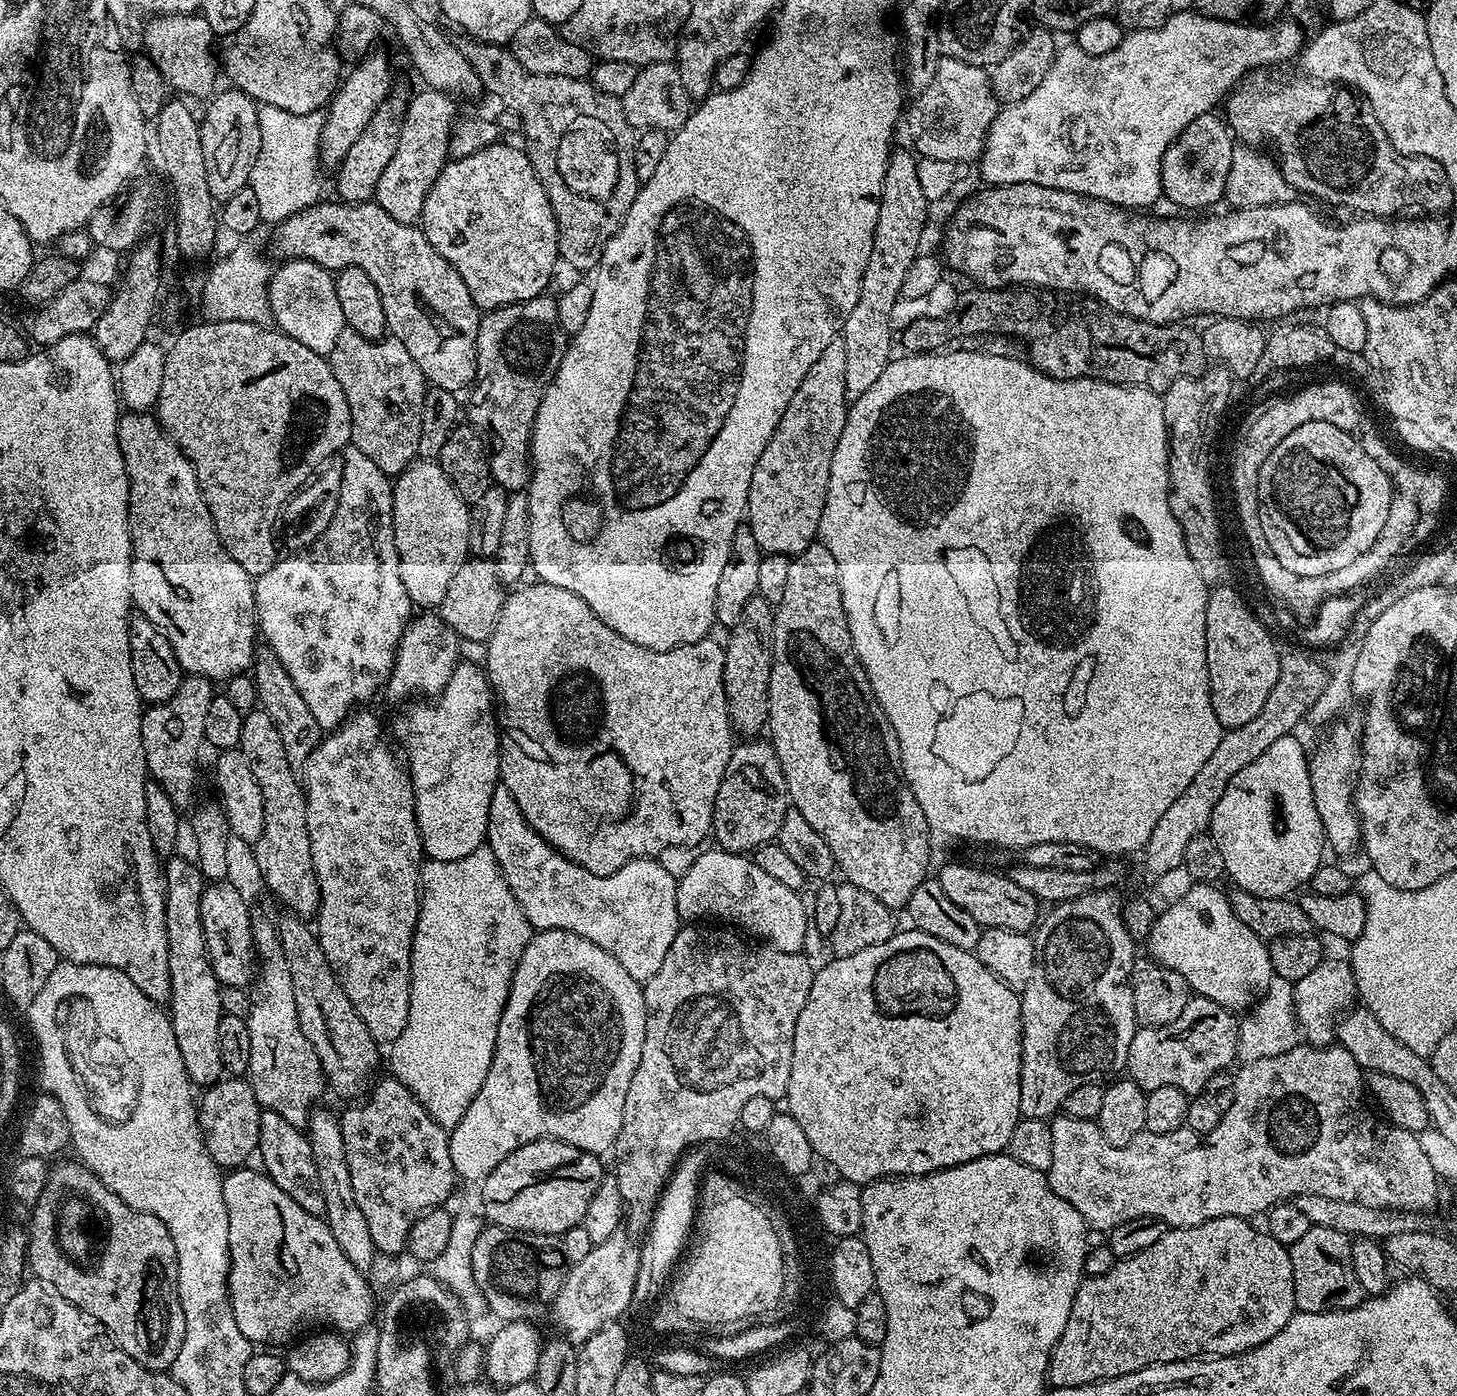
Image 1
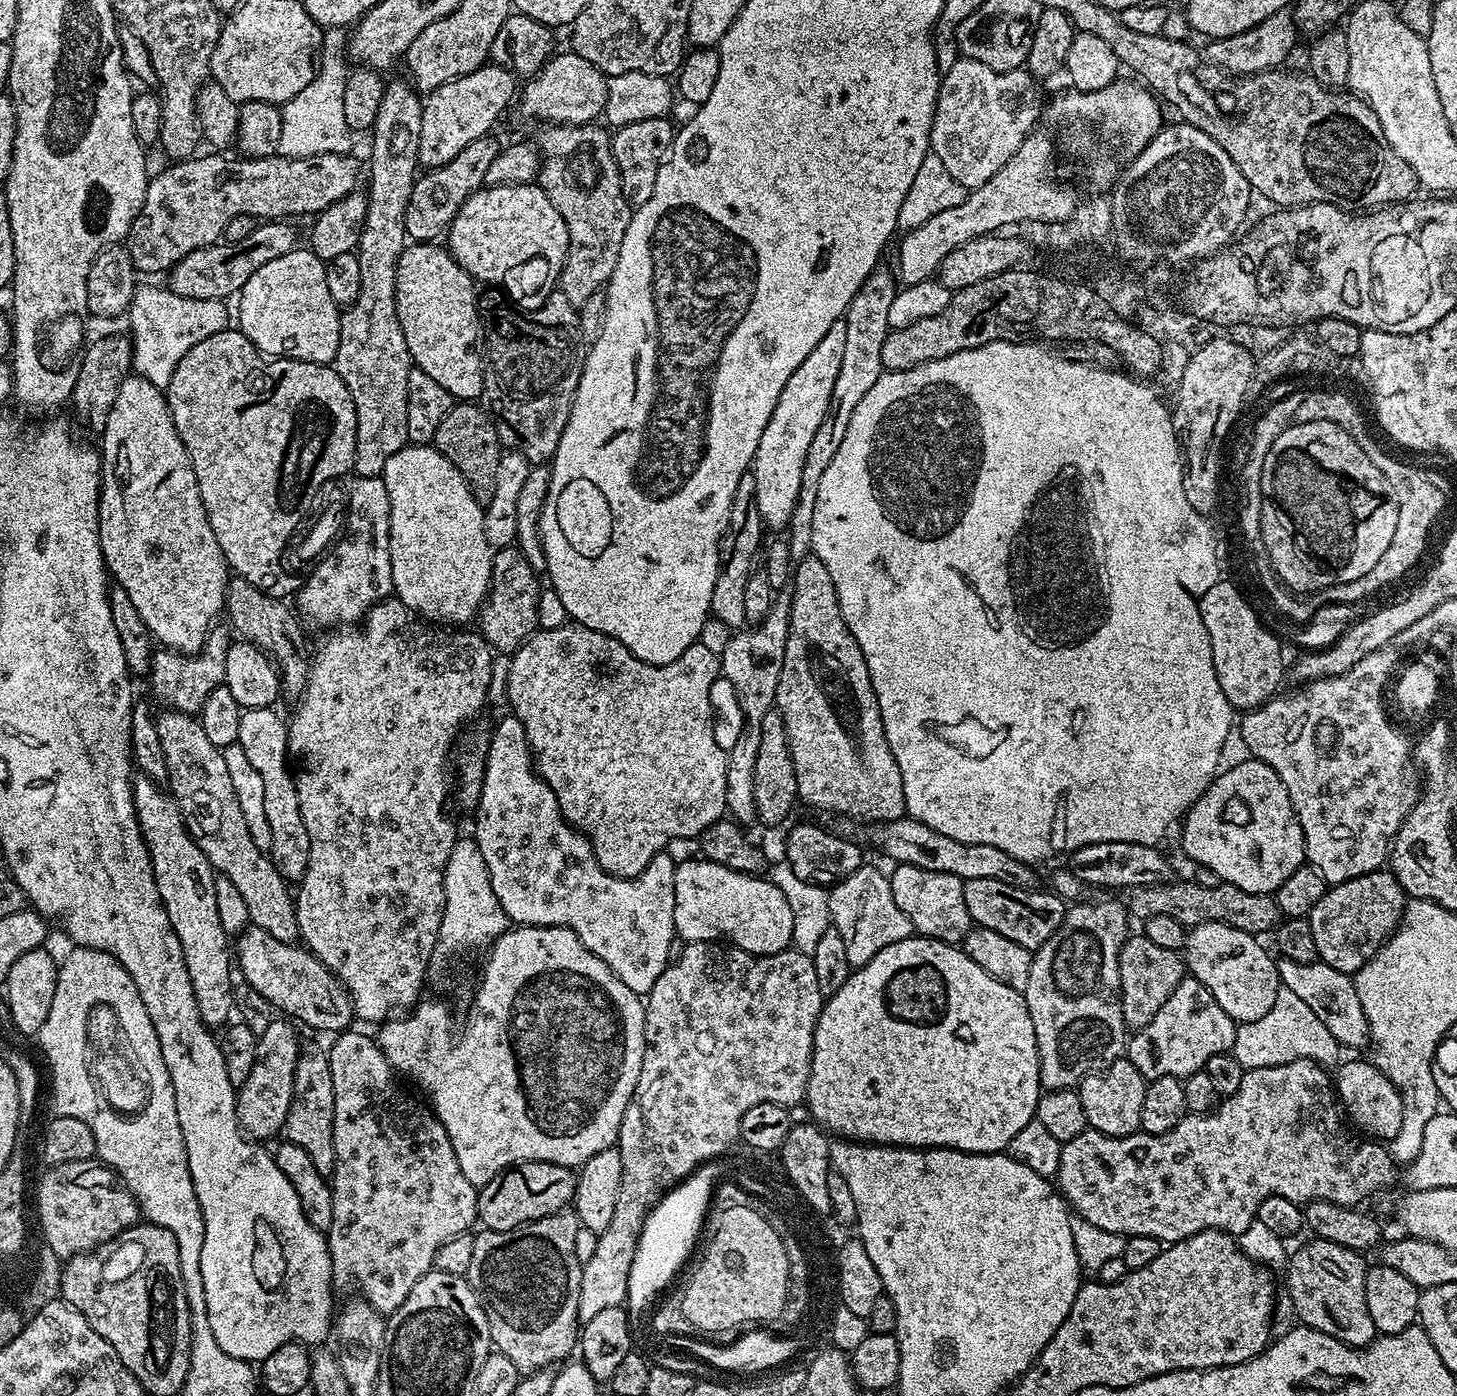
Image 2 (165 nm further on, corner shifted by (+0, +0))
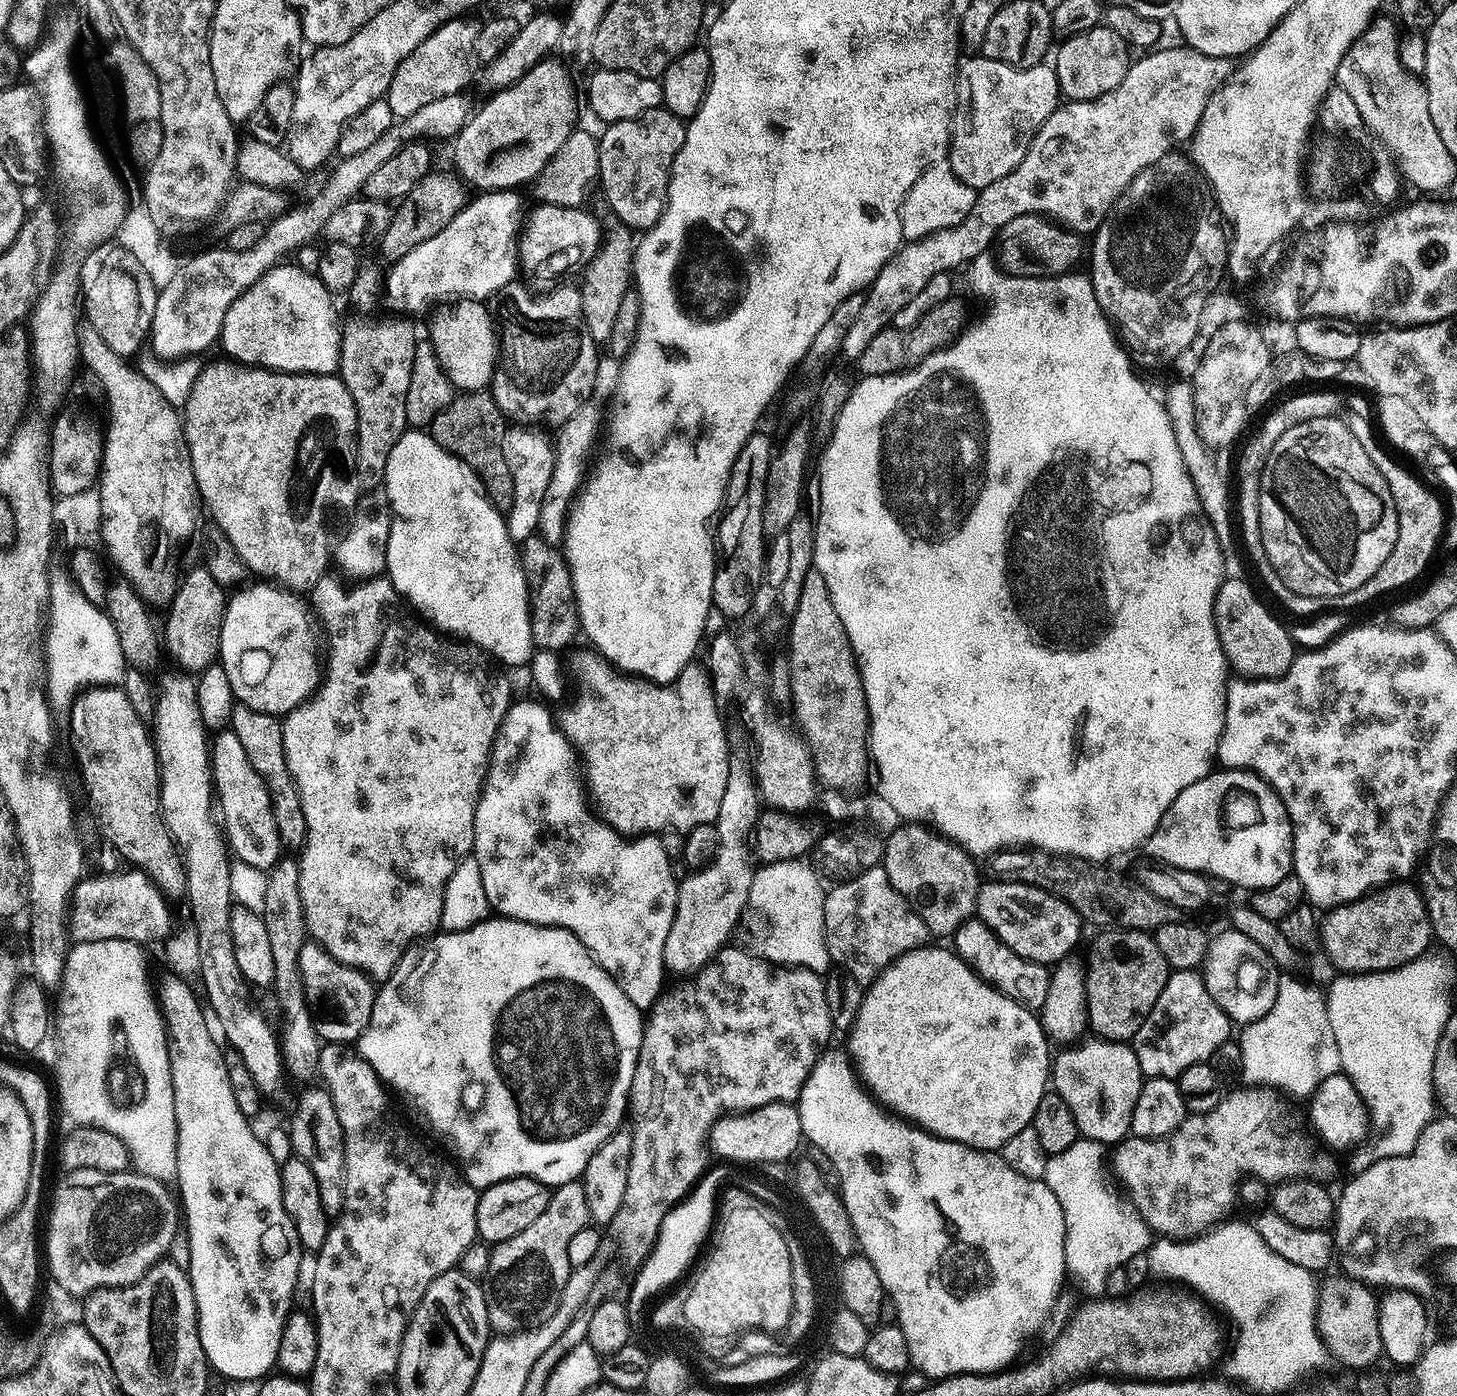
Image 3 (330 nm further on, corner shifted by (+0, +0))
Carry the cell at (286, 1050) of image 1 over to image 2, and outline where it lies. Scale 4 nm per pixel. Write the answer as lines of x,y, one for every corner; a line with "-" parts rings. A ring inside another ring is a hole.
323,1051
308,1052
296,1061
296,1068
292,1072
294,1095
288,1117
284,1123
283,1135
287,1143
302,1146
306,1155
314,1162
314,1167
325,1178
331,1177
336,1162
334,1154
334,1094
330,1082
330,1066
328,1057

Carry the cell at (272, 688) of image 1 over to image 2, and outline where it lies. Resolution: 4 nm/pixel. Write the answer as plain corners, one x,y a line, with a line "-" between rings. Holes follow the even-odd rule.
233,575
224,595
226,616
232,619
231,627
240,631
241,641
255,644
272,659
276,671
280,673
280,690
286,697
298,698
304,692
308,681
310,663
310,644
304,641
304,628
301,617
278,596
266,594
258,586
246,582
246,578

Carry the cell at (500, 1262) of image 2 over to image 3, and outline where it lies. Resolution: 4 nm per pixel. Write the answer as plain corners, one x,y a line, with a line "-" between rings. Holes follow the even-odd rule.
572,1180
559,1185
549,1195
546,1210
542,1210
526,1230
518,1230
514,1238
506,1238
492,1248
486,1295
488,1323
493,1333
519,1332
521,1328
540,1323
548,1315
573,1270
570,1266
570,1238
589,1224
586,1190
580,1180

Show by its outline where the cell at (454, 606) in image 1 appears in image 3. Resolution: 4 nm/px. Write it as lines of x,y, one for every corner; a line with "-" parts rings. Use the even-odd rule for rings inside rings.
539,534
519,545
520,561
528,579
528,602
532,605
532,642
537,649
559,653
581,631
576,609
574,582
568,559
557,545
543,540

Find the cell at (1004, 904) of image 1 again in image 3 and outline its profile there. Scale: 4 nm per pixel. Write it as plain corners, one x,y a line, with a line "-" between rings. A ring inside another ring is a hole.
997,879
981,883
976,899
976,916
990,926
990,930
994,930
994,934
1014,950
1014,954
1039,964
1055,966
1069,959
1080,940
1082,921
1079,914
1062,902
1062,898
1054,898
1054,894
1046,894
1046,890
1034,886

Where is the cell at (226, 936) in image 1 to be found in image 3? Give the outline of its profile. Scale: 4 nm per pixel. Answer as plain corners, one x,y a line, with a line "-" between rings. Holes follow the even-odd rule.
315,942
304,944
300,969
308,1007
312,1010
312,1021
321,1041
329,1044
351,1045
364,1033
370,1022
377,993
373,981
357,968
338,962
338,958
331,956
322,945

